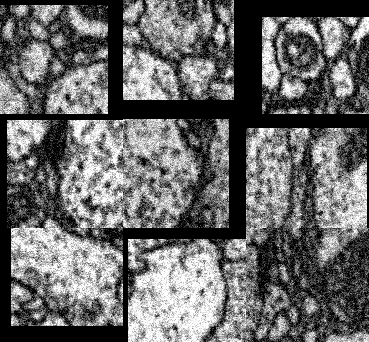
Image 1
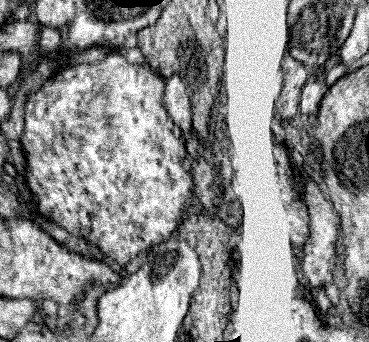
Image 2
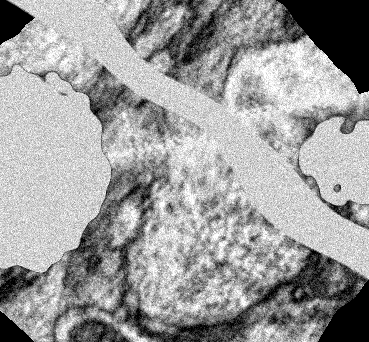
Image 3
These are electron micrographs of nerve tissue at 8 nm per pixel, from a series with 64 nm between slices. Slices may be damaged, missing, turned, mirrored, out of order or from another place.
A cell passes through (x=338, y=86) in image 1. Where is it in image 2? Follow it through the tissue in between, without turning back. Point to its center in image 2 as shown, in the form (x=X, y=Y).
(x=357, y=45)

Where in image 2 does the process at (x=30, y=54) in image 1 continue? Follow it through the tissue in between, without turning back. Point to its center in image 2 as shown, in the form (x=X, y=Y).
(x=5, y=67)

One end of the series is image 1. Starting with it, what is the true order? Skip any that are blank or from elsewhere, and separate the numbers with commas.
1, 3, 2

